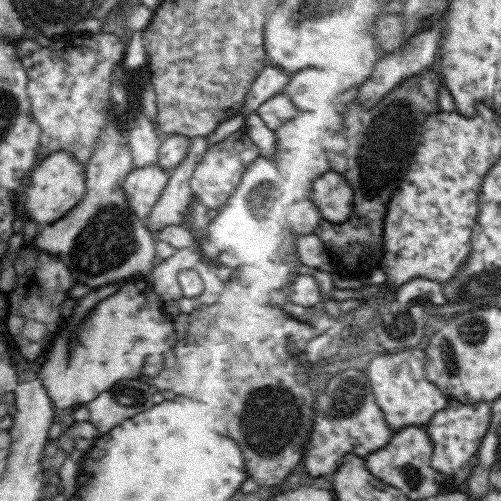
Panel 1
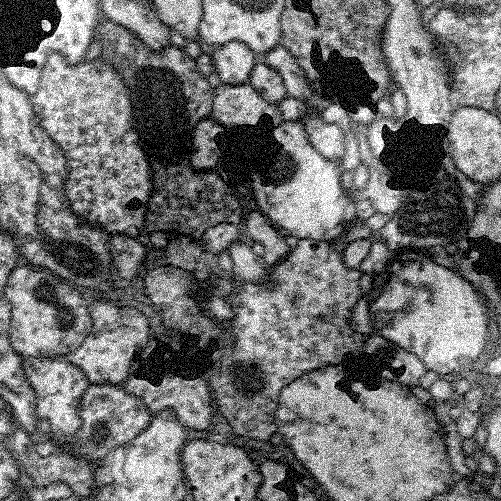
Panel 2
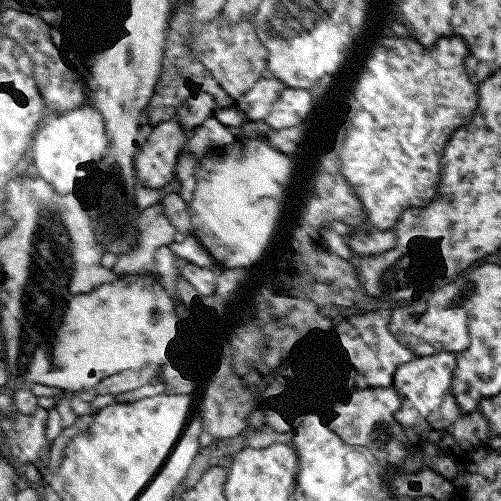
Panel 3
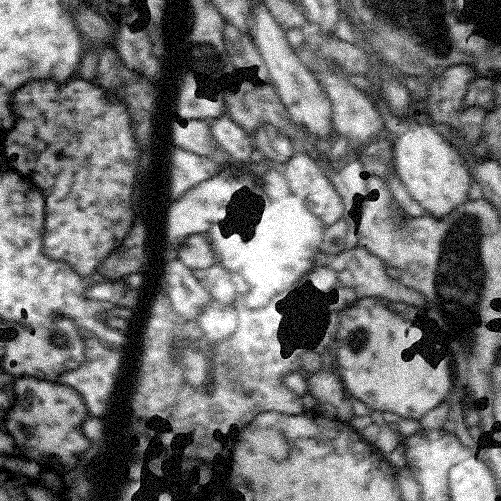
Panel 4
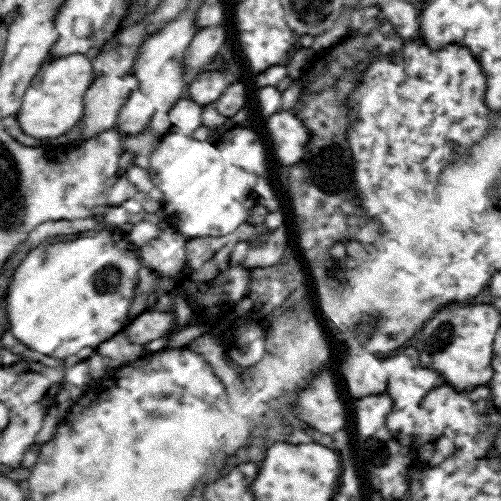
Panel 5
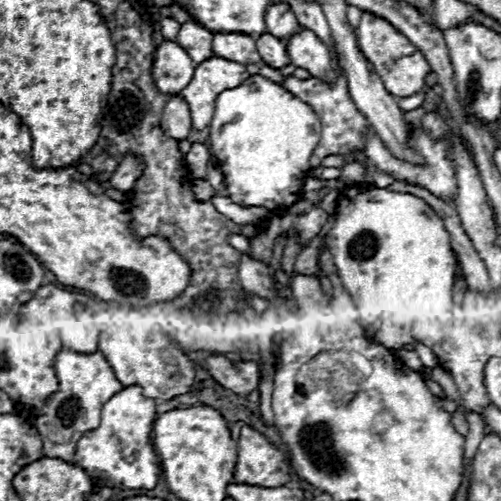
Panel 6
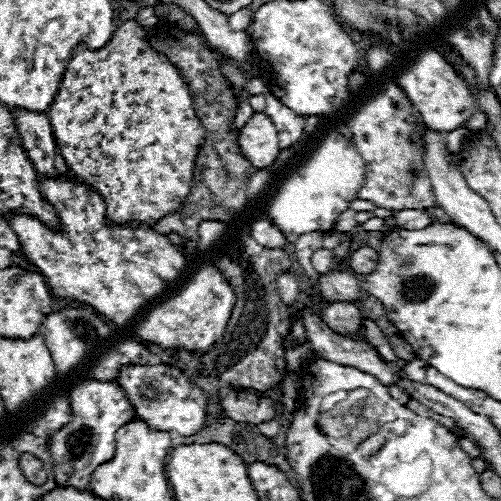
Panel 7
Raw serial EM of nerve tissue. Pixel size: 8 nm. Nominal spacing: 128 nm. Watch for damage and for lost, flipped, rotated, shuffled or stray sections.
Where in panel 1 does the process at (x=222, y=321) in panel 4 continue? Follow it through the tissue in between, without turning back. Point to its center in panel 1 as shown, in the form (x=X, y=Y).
(x=303, y=292)

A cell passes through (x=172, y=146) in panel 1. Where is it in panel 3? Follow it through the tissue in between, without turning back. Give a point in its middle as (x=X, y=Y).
(x=197, y=108)

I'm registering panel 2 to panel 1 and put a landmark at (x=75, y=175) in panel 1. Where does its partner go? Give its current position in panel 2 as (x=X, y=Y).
(x=465, y=144)

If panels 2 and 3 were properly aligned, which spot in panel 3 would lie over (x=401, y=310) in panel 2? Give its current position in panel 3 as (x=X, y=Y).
(x=162, y=332)

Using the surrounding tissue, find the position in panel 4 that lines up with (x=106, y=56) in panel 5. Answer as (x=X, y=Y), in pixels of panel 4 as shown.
(x=365, y=105)

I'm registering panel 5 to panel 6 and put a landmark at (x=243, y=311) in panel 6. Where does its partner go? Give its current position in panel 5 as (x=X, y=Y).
(x=230, y=335)

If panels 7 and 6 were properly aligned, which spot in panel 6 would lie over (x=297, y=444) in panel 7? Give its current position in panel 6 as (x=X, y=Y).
(x=279, y=403)

